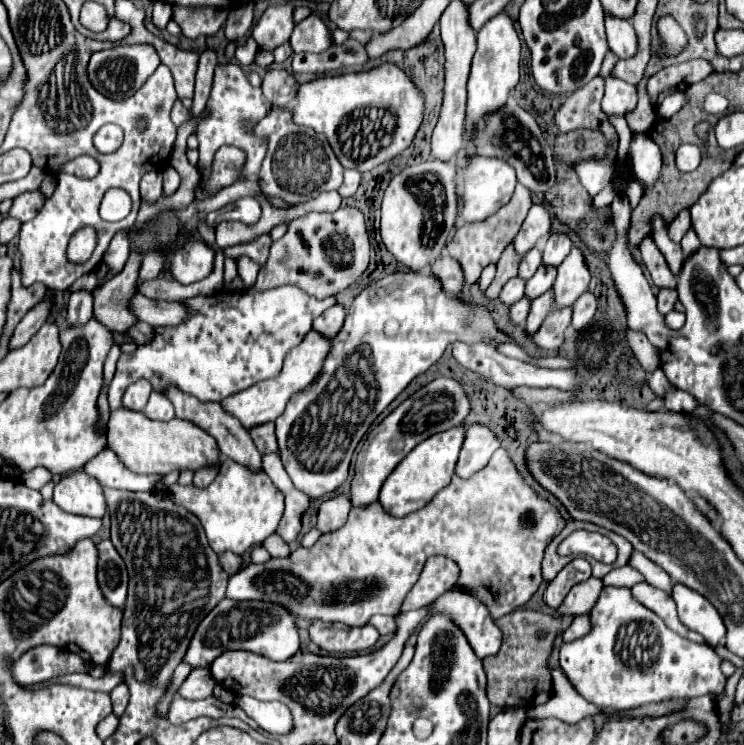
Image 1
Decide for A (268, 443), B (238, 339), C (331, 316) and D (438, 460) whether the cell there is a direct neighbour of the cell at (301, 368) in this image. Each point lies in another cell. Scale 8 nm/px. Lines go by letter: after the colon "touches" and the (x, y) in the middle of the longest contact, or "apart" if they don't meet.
A: touches (261, 424)
B: touches (272, 377)
C: touches (321, 334)
D: apart

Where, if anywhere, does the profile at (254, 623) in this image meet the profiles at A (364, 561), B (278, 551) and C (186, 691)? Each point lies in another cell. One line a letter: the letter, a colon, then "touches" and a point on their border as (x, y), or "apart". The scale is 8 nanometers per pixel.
A: touches (264, 601)
B: apart
C: touches (201, 667)

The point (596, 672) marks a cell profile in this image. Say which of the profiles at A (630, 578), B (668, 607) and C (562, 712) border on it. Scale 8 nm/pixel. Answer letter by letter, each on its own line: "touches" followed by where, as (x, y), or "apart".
A: touches (618, 586)
B: touches (663, 620)
C: touches (577, 691)

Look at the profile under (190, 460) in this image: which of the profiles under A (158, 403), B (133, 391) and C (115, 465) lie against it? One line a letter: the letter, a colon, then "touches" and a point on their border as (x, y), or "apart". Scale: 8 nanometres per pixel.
A: touches (156, 419)
B: touches (131, 409)
C: touches (127, 466)

